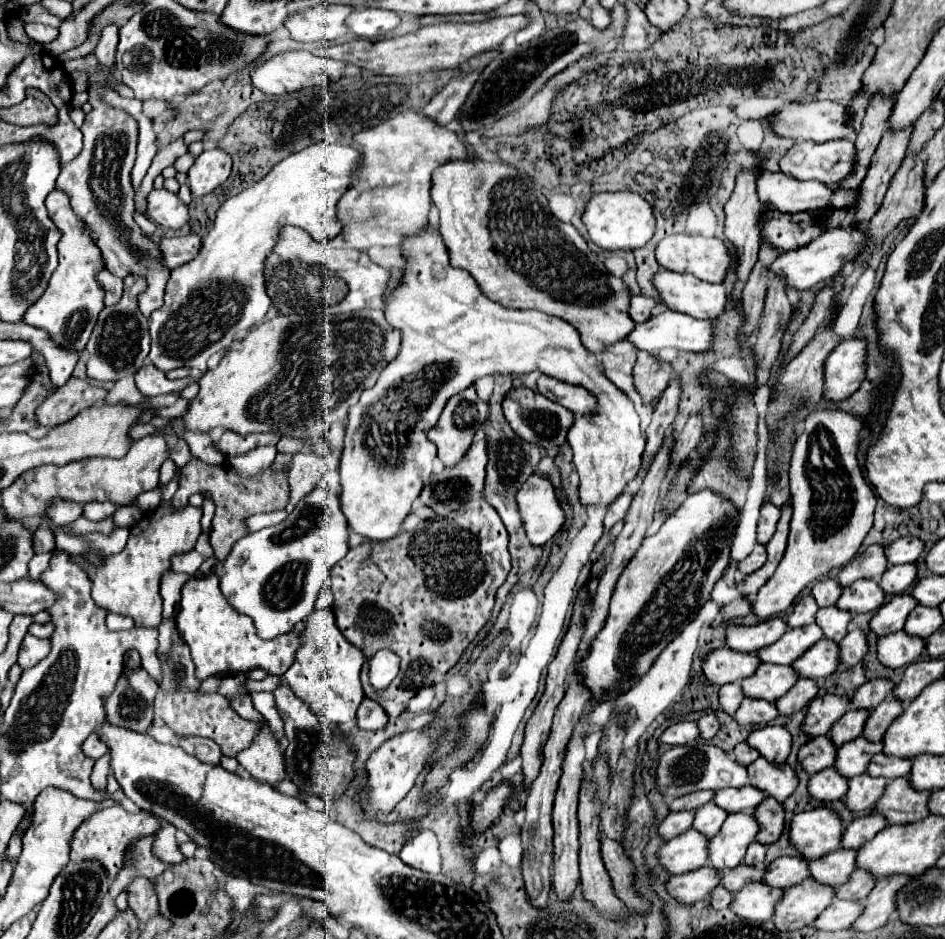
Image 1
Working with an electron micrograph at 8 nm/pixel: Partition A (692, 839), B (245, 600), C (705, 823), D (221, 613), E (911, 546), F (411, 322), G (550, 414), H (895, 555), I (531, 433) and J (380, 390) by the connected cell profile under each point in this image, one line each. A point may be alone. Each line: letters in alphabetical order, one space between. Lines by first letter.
A
B
C
D
E H
F J
G I

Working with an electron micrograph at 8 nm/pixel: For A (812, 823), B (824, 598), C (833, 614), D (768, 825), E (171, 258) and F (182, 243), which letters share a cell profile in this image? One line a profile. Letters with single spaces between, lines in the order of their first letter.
A
B
C
D
E F

